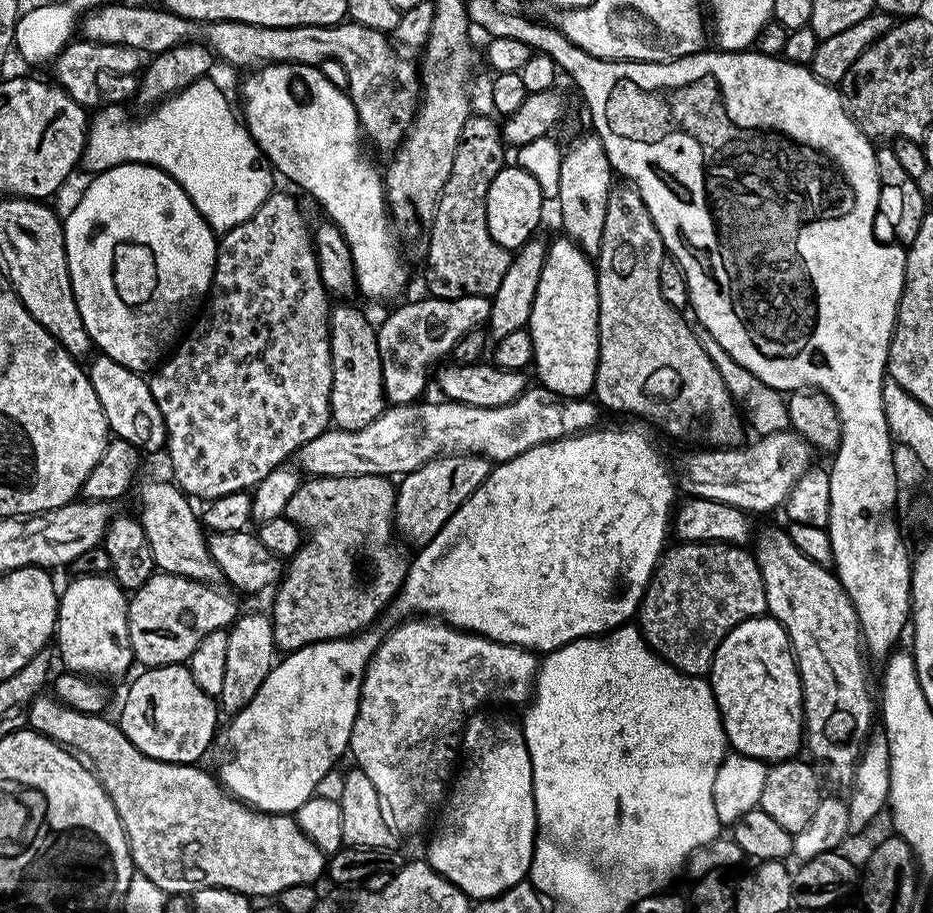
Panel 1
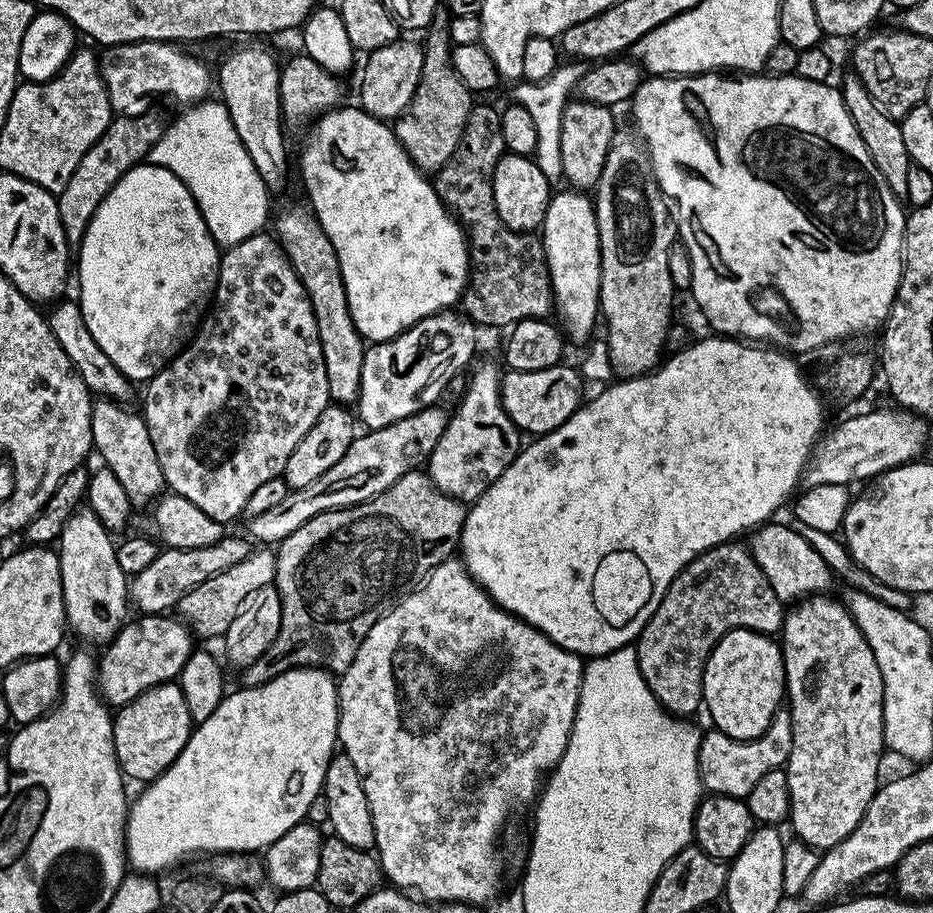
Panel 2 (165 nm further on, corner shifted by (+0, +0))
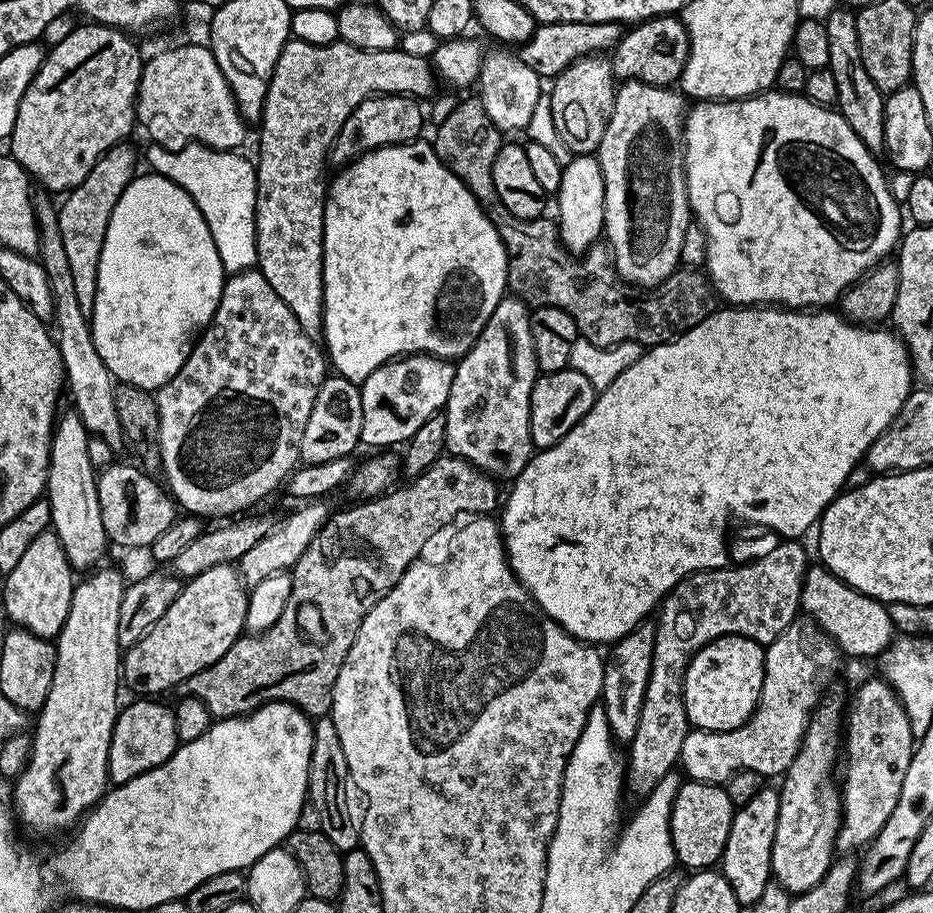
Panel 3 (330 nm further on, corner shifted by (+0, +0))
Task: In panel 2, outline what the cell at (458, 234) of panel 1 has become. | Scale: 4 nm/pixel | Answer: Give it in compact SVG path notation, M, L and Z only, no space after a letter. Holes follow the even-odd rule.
M477 103L466 118L466 126L462 130L462 138L458 138L458 146L454 154L450 154L450 162L434 173L434 187L451 215L464 229L468 242L468 258L470 271L468 286L462 297L462 312L473 324L484 328L507 329L519 320L542 320L553 311L552 283L548 273L548 263L544 253L541 237L527 232L512 232L498 218L498 210L494 206L494 170L500 157L505 155L502 138L501 109L491 108L488 104Z

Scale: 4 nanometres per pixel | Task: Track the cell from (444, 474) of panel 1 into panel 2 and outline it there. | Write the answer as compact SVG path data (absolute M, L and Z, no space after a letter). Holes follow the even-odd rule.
M499 363L498 365L478 364L471 369L468 389L449 415L446 430L442 438L438 438L438 446L434 446L434 450L426 461L426 471L428 477L434 482L434 486L445 492L447 496L453 496L455 500L465 502L477 500L491 484L498 482L498 478L502 478L502 470L506 470L506 466L514 462L514 458L520 453L522 447L522 433L514 426L514 422L508 417L500 401L501 365Z

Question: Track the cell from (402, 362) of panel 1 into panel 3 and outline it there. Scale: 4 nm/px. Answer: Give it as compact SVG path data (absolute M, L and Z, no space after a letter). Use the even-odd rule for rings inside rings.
M413 354L401 356L395 360L378 366L374 374L370 374L359 385L362 398L362 434L360 444L369 444L372 450L388 450L391 444L403 445L431 416L439 413L448 403L450 386L454 382L456 364L451 360L441 360L439 356Z

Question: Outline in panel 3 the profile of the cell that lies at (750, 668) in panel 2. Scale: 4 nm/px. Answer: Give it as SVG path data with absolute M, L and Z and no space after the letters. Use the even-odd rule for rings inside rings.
M719 636L694 654L684 675L684 701L688 723L692 728L701 728L703 732L725 732L742 726L752 717L752 711L758 706L758 698L762 694L764 650L765 645L745 636Z

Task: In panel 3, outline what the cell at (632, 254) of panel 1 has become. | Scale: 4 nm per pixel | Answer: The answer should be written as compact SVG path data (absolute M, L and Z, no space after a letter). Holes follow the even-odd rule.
M637 80L621 83L598 149L604 175L604 231L618 274L638 288L655 288L680 264L682 238L690 223L688 179L684 173L684 118L686 100L671 87L659 88Z

